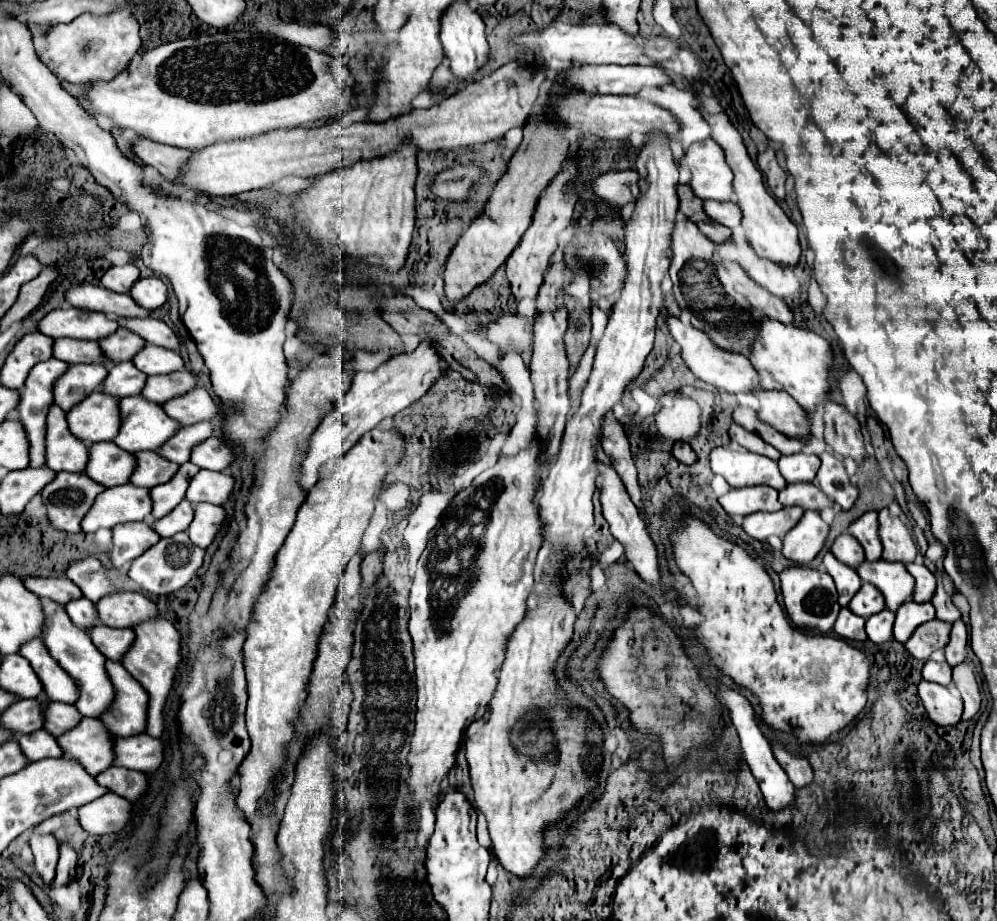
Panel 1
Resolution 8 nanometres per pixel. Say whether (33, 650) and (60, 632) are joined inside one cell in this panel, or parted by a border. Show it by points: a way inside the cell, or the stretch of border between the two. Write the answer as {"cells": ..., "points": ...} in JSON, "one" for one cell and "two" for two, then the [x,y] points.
{"cells":"two","points":[[41,637],[52,658],[56,659],[56,662],[72,676],[79,686],[80,697],[74,705]]}

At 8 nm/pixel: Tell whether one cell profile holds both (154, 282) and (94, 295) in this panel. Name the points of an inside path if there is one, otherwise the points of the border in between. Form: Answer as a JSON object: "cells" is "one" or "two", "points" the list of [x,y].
{"cells":"two","points":[[129,293],[129,295],[136,301],[136,304],[139,304],[140,306],[142,306],[142,308],[147,308],[148,310],[153,311]]}

